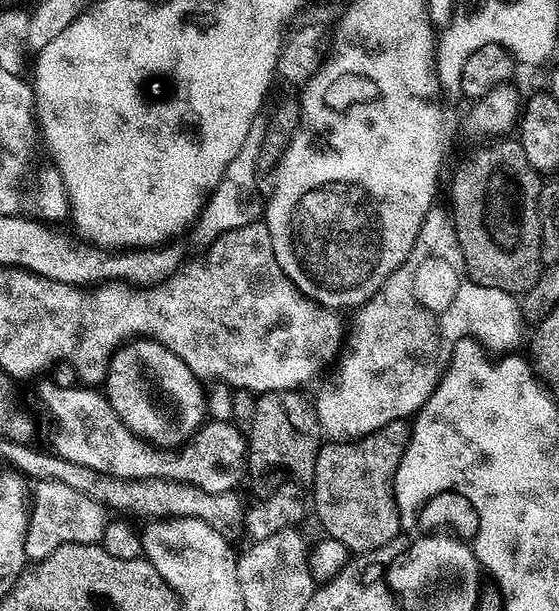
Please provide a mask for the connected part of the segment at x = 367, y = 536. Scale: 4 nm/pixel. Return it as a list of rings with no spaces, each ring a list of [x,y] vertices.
[[[392,420],[392,424],[384,424],[384,428],[380,428],[371,434],[365,434],[362,438],[353,440],[330,440],[327,441],[321,448],[318,449],[316,456],[316,472],[312,489],[314,489],[314,502],[312,498],[312,510],[318,513],[318,522],[326,529],[324,532],[326,538],[335,538],[340,544],[344,544],[344,548],[351,555],[354,554],[370,554],[373,550],[382,550],[394,537],[397,536],[398,530],[403,529],[402,521],[398,519],[398,505],[394,499],[394,477],[396,476],[396,468],[400,468],[400,460],[402,454],[406,451],[406,445],[410,439],[411,423],[406,420]]]

